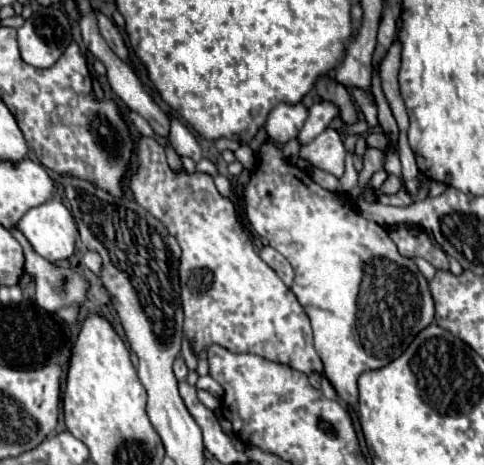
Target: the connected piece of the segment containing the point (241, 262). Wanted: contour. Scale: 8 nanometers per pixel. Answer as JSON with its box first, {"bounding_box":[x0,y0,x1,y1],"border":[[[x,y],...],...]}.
{"bounding_box":[129,137,323,371],"border":[[[141,137],[137,145],[139,169],[129,179],[129,189],[135,201],[157,217],[167,231],[179,241],[183,257],[179,267],[185,325],[183,331],[193,343],[193,351],[199,353],[209,345],[227,347],[233,353],[255,353],[275,363],[285,363],[297,371],[323,371],[321,359],[313,347],[311,325],[305,309],[297,301],[295,293],[281,281],[281,277],[257,255],[249,233],[237,218],[235,207],[229,199],[221,197],[215,183],[205,173],[173,173],[165,159],[165,149],[149,137]]]}

